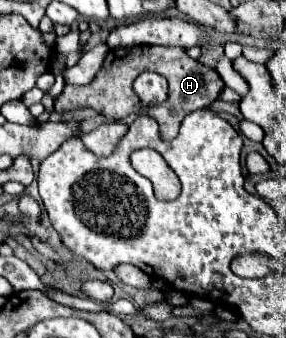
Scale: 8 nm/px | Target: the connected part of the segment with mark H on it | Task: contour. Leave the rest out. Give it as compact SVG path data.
M155 45L117 47L117 49L109 49L99 73L95 75L95 79L91 83L65 85L63 93L55 101L55 109L67 111L67 109L81 109L81 107L89 105L97 113L101 113L103 117L113 119L113 121L125 119L131 113L141 113L141 103L135 103L135 91L131 85L133 85L135 77L141 75L143 71L159 73L169 81L169 103L147 109L149 115L155 115L155 119L159 119L163 139L173 139L179 131L179 123L181 123L183 115L211 105L223 89L223 79L217 75L215 69L199 65L199 61L191 59L179 47L155 47Z

